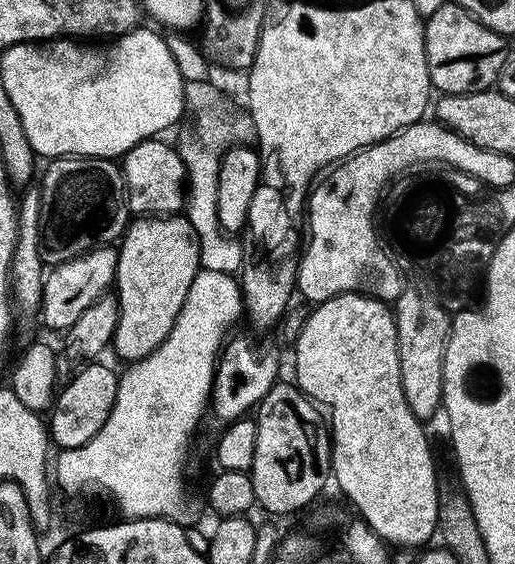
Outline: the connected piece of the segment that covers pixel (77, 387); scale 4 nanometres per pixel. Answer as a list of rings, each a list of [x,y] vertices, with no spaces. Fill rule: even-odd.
[[[88,364],[68,387],[59,391],[58,397],[50,411],[50,438],[57,442],[60,450],[82,448],[106,428],[106,420],[110,420],[110,412],[114,412],[114,404],[118,404],[118,388],[121,375],[115,374],[108,366]]]

